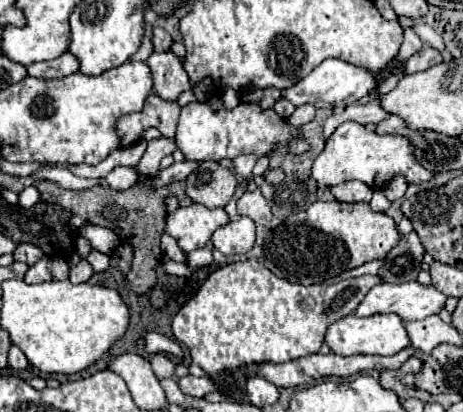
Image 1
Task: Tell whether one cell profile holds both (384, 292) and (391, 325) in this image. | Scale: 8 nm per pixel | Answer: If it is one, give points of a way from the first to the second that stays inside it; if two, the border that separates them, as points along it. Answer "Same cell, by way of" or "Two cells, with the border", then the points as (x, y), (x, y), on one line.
Two cells, with the border (352, 314), (355, 317), (361, 318), (376, 314), (394, 313), (401, 317), (401, 319), (404, 322)

